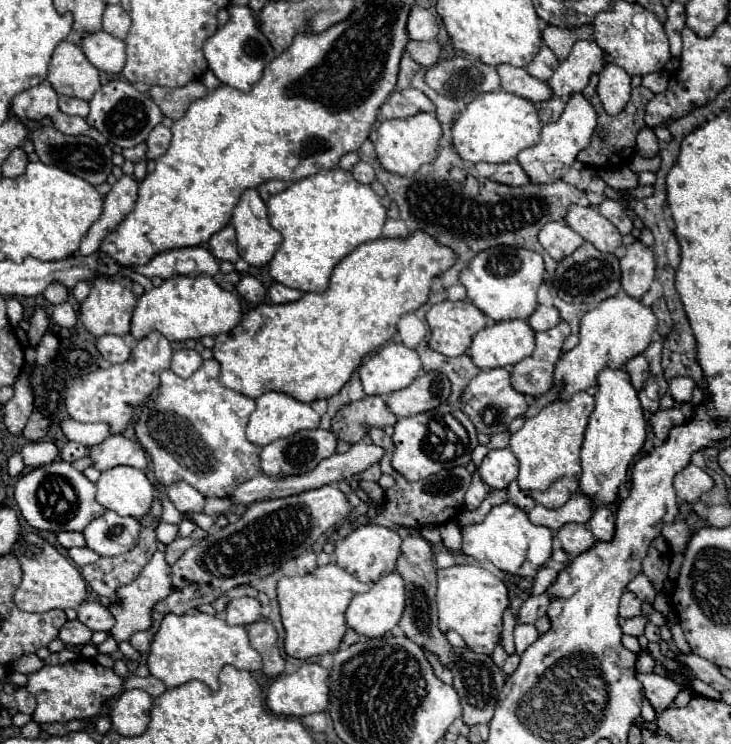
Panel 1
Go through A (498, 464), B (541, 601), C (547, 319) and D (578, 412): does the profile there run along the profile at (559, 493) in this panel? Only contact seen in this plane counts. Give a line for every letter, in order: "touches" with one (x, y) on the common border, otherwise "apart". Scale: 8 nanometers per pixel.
A: apart
B: apart
C: apart
D: touches (554, 482)

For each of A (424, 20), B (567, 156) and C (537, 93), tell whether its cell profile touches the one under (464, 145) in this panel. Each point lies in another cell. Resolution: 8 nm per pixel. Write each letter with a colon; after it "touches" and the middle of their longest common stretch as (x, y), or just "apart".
A: apart
B: touches (532, 145)
C: touches (518, 96)

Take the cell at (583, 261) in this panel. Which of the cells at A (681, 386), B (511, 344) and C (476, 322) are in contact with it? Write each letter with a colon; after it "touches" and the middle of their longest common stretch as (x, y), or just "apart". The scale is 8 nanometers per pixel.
A: apart
B: apart
C: apart

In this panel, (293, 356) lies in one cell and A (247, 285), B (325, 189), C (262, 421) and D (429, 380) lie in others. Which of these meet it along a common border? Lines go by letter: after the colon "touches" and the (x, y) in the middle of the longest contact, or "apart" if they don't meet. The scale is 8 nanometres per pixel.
A: touches (258, 303)
B: touches (338, 263)
C: touches (284, 394)
D: apart

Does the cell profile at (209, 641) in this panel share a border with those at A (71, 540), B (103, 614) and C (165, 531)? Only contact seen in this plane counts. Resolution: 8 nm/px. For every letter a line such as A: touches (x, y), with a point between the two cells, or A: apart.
A: apart
B: apart
C: apart

